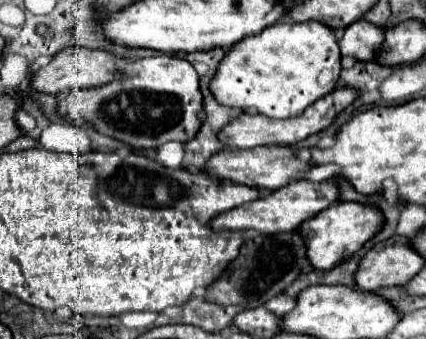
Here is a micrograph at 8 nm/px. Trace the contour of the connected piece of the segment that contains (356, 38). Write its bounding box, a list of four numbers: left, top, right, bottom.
[338,19,384,61]

